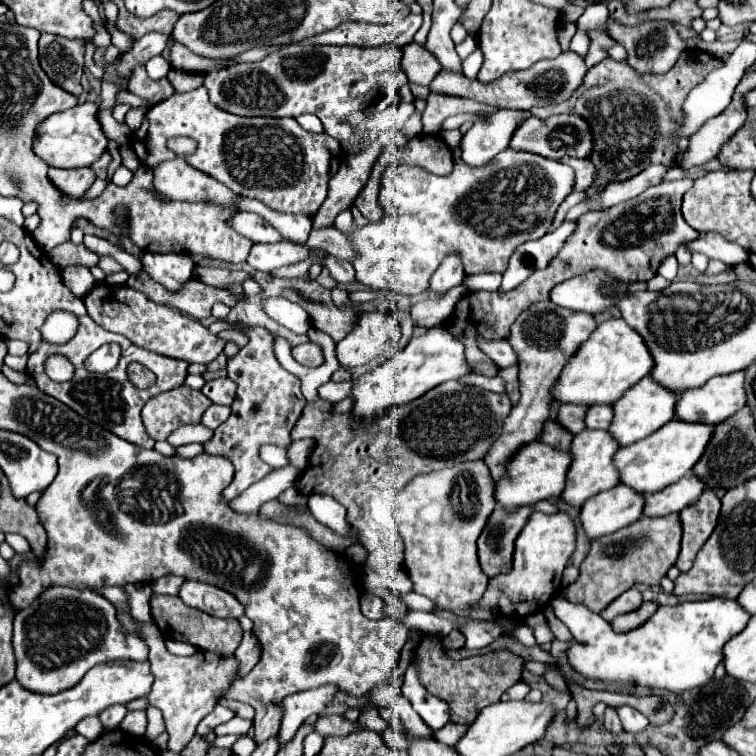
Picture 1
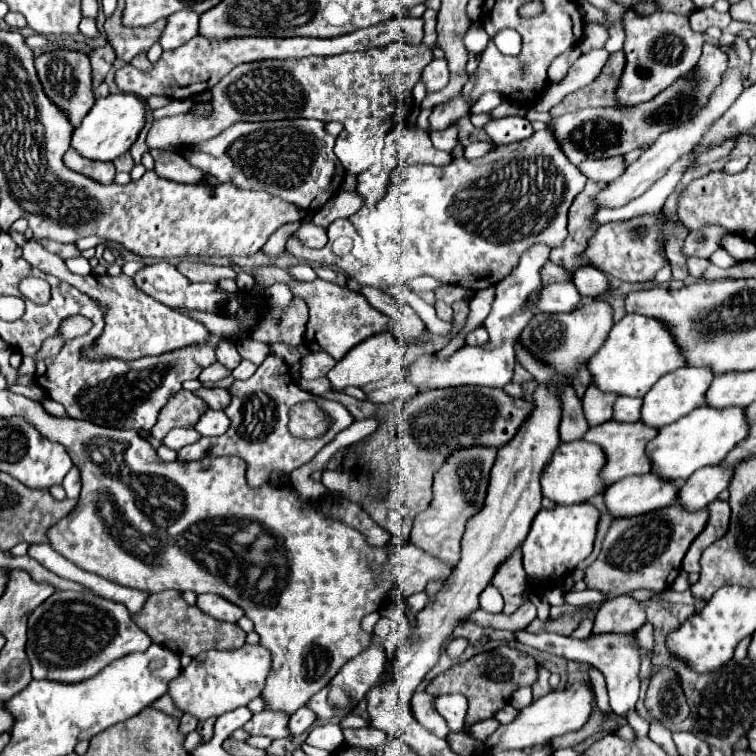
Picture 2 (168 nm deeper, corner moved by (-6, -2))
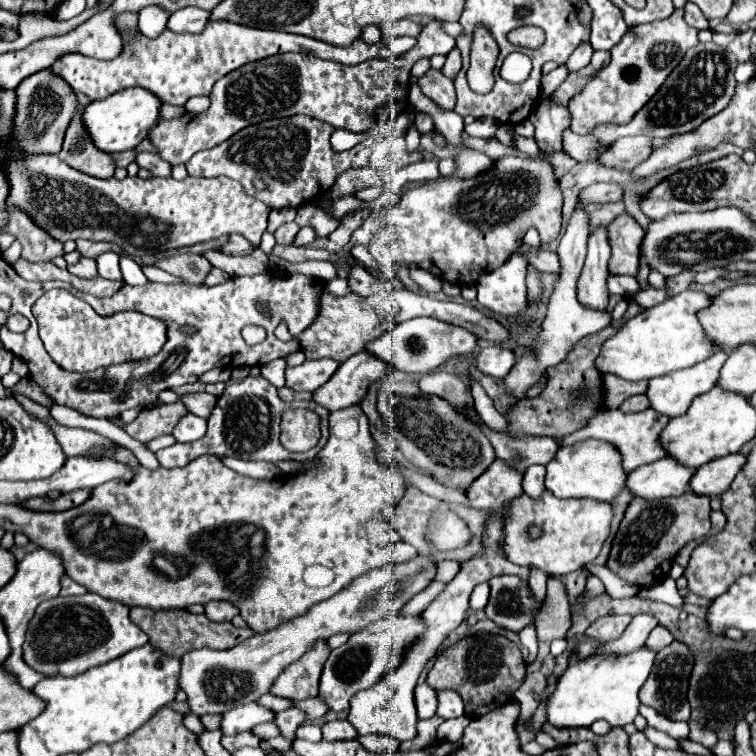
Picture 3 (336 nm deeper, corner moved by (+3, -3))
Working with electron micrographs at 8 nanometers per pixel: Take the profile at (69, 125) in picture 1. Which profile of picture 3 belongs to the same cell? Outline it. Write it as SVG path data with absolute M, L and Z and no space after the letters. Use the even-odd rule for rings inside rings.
M138 86L126 88L104 100L90 102L84 110L84 122L94 144L104 152L116 154L116 152L132 150L144 138L148 138L148 132L160 122L160 106L162 106L162 100L154 92Z

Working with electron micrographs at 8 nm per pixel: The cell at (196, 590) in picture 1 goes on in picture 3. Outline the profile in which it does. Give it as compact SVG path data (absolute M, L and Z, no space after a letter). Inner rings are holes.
M210 602L210 604L204 604L204 608L206 608L206 616L212 622L228 622L236 614L240 614L240 610L230 602Z

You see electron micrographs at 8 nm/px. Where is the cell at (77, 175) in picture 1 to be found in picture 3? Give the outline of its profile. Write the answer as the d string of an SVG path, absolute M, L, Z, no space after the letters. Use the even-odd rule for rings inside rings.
M80 108L80 112L72 118L70 128L66 130L66 138L64 138L64 146L62 152L58 154L60 160L66 160L66 164L70 164L72 168L90 174L94 178L112 178L114 176L114 158L108 152L102 152L94 146L84 122L82 122L82 112L84 108Z

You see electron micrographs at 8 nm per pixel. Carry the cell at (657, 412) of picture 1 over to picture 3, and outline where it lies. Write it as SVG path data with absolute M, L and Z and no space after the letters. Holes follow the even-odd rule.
M724 350L716 352L714 356L710 356L708 360L704 362L698 362L694 364L692 368L684 368L684 370L676 370L672 374L666 374L666 376L658 376L654 380L650 380L650 386L648 386L648 392L646 396L650 398L650 404L656 412L662 412L670 418L674 416L682 416L688 406L692 404L692 400L704 392L708 392L710 388L714 388L714 384L718 382L718 376L720 376L720 368L724 366L724 362L728 360L728 354Z

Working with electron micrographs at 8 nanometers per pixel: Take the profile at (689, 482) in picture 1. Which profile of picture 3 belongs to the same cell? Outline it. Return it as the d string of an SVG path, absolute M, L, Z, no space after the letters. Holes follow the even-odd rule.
M740 452L712 460L710 464L704 464L702 468L696 470L696 474L690 480L690 488L702 496L720 496L722 492L728 490L728 486L744 468L744 464L746 456Z

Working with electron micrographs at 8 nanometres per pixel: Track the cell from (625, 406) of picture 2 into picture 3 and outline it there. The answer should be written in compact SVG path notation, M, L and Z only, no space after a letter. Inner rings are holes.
M644 394L630 396L630 398L624 400L622 406L620 406L620 410L624 410L624 412L642 412L642 410L646 410L646 408L650 408L650 400L648 400L648 396L644 396Z

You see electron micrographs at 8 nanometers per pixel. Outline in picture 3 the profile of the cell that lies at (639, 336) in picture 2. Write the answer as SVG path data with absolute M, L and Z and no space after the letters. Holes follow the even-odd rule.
M684 290L674 298L664 300L662 304L640 312L638 316L626 320L616 336L604 342L602 352L596 360L598 370L604 374L616 374L624 380L650 380L656 376L670 374L674 370L690 368L714 352L718 352L718 344L714 344L702 324L698 322L698 312L710 306L710 296L706 292Z

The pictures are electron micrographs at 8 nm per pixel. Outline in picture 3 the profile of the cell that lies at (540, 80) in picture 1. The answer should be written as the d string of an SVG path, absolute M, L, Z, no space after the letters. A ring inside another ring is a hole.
M418 112L418 114L416 114L416 130L418 130L420 134L428 134L432 128L434 128L434 124L432 124L430 116L424 114L424 112Z

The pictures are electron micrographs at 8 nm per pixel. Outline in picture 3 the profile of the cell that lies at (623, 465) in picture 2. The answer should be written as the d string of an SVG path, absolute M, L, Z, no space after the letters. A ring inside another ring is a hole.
M648 408L648 410L642 410L642 412L622 412L622 410L608 410L608 412L602 412L598 414L596 418L592 418L588 422L588 426L584 426L582 430L566 436L560 444L562 446L568 446L568 444L574 444L574 442L580 442L584 438L598 438L598 440L606 440L610 444L614 444L622 458L624 458L624 468L626 472L632 472L644 464L650 464L654 460L660 460L666 456L666 450L664 446L660 444L660 432L666 428L670 418L662 416L660 412Z

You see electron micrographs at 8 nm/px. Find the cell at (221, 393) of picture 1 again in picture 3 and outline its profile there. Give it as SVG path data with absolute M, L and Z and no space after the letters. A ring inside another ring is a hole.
M198 392L198 394L186 394L182 396L184 406L188 408L188 412L200 416L200 418L208 418L212 408L216 406L216 396L206 394L206 392Z

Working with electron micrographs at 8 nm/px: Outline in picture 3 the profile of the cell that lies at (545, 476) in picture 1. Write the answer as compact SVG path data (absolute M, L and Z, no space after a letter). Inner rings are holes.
M582 440L572 446L558 448L554 460L546 466L546 488L558 498L594 498L614 500L626 488L626 472L622 468L622 454L604 440Z

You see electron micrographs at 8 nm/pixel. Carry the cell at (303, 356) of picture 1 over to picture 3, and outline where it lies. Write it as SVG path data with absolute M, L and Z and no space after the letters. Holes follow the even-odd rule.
M330 358L306 360L302 366L286 368L286 388L294 392L314 392L330 380L336 368L338 362Z

